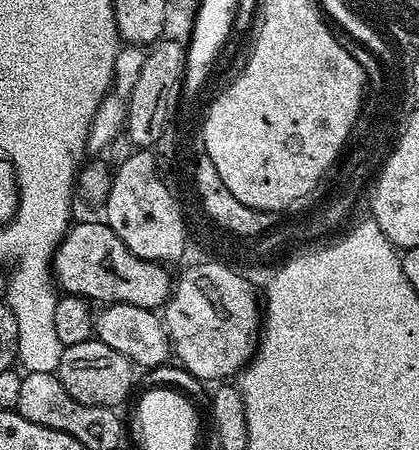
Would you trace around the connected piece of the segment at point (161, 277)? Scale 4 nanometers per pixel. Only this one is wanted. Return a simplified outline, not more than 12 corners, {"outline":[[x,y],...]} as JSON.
{"outline":[[103,221],[73,222],[52,259],[59,290],[163,308],[173,276]]}

